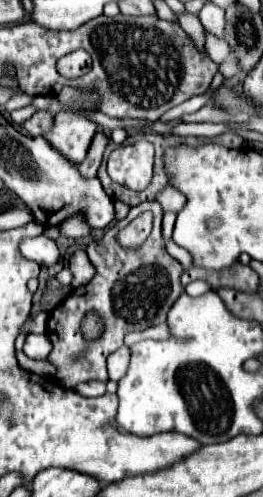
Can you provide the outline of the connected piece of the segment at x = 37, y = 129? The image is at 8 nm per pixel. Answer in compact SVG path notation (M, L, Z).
M39 111L29 121L23 123L23 129L31 137L43 137L45 133L51 131L51 127L53 127L53 115L51 115L51 111Z

